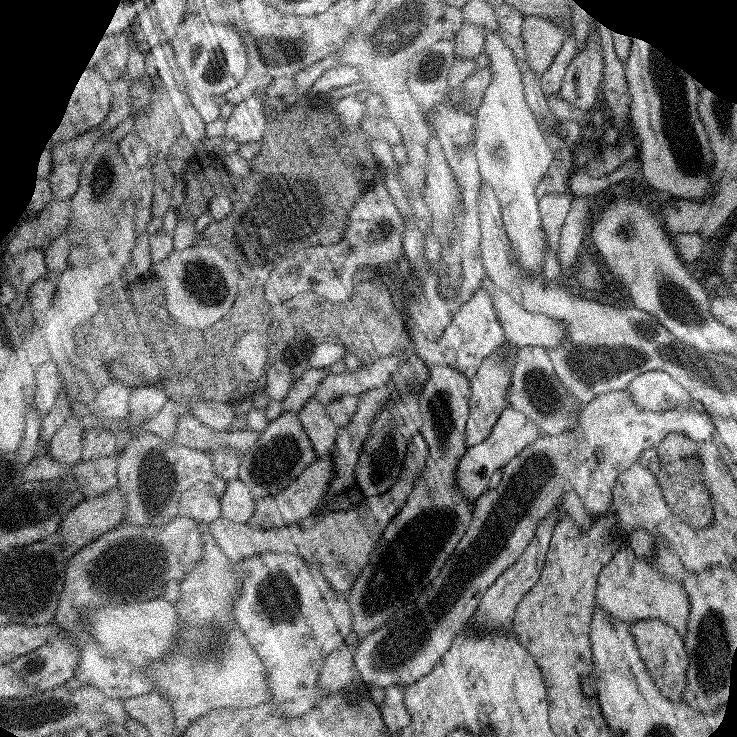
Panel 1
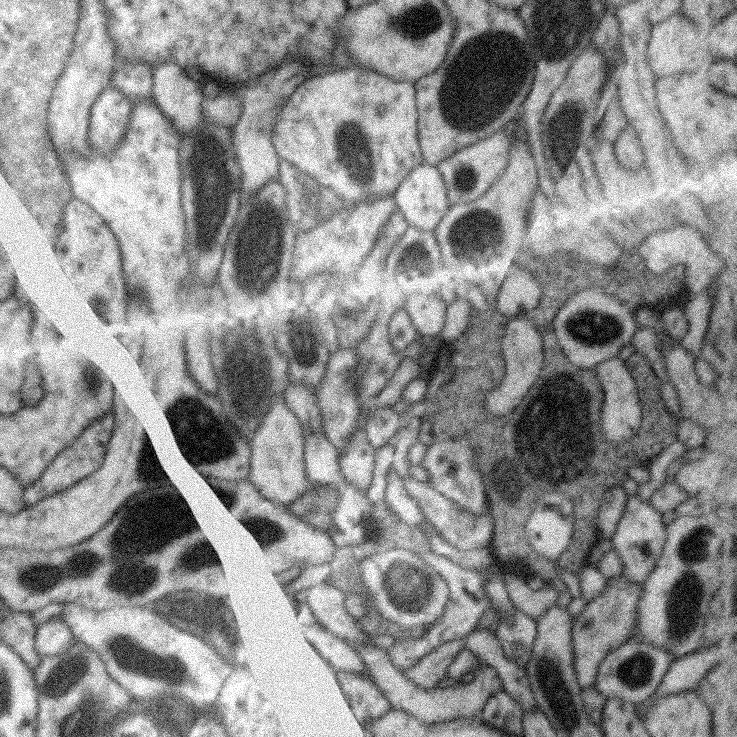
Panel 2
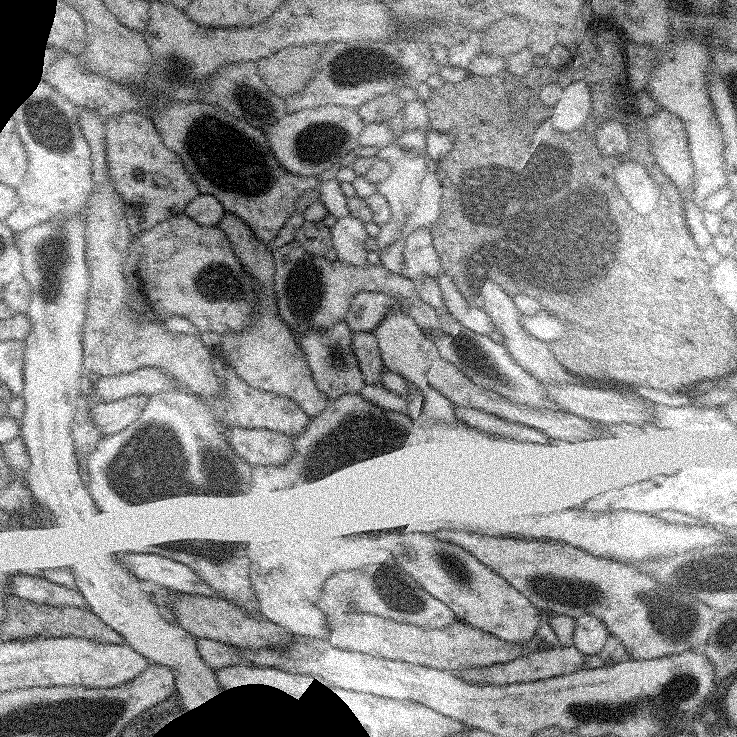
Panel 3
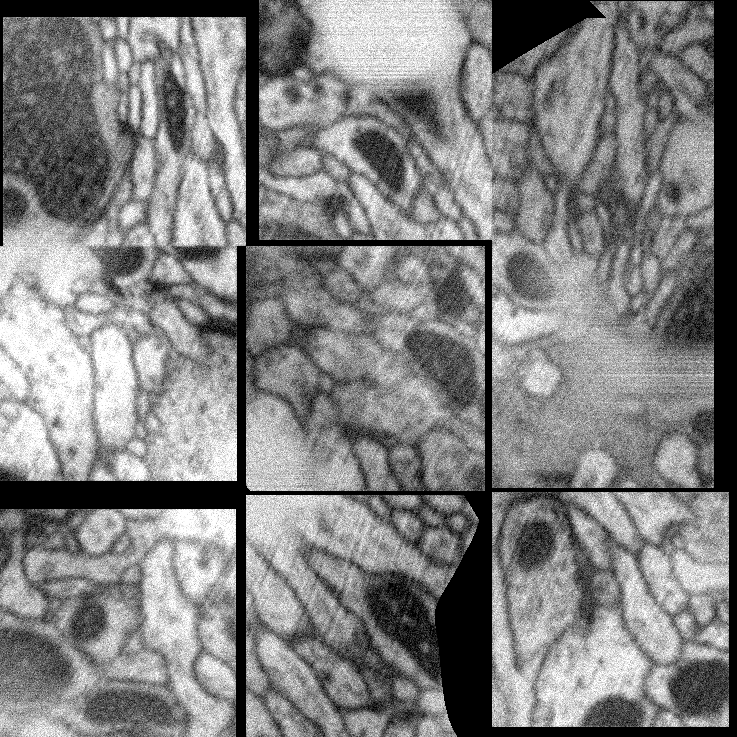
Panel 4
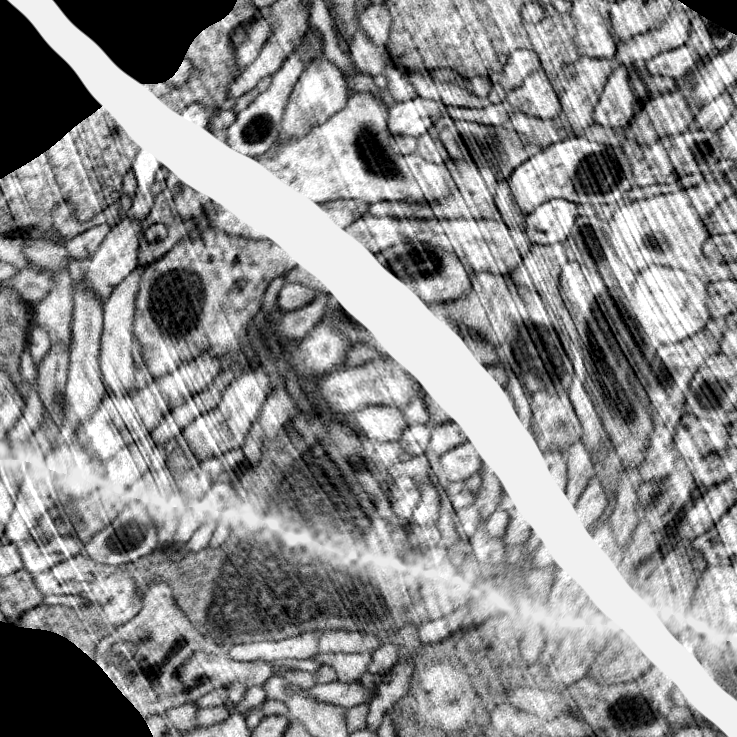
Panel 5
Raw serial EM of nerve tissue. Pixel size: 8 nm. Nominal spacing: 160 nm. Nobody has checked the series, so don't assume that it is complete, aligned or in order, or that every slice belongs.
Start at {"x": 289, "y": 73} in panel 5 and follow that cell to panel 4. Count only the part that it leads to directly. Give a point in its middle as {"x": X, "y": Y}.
{"x": 654, "y": 630}

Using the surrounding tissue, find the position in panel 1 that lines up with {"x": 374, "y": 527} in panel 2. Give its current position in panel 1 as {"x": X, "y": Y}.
{"x": 493, "y": 222}

